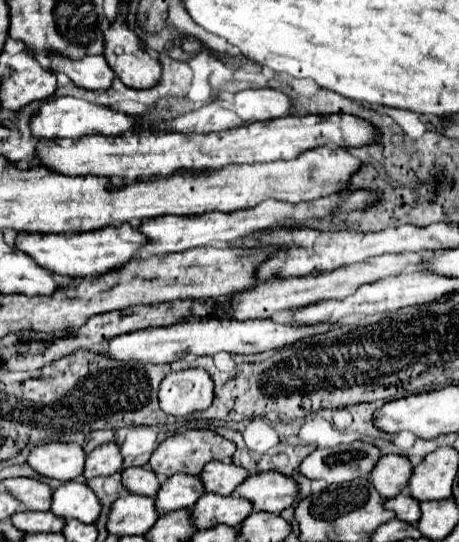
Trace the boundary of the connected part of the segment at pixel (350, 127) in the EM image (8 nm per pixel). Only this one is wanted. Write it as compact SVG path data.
M308 114L308 116L286 116L278 120L266 120L266 122L254 122L248 126L222 130L222 132L210 132L210 134L154 134L154 136L142 136L128 132L128 136L82 136L80 140L42 140L36 144L36 158L40 166L52 168L52 172L60 172L64 176L104 176L110 180L122 178L124 182L134 180L148 180L150 176L170 176L172 172L180 168L188 170L220 170L230 164L262 164L262 162L274 162L274 160L292 160L300 152L312 150L316 146L336 144L344 148L360 148L376 142L380 138L380 128L374 128L374 124L350 116L350 114Z

